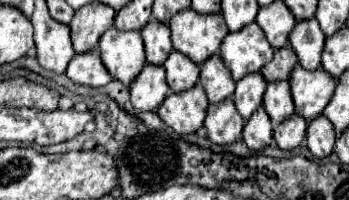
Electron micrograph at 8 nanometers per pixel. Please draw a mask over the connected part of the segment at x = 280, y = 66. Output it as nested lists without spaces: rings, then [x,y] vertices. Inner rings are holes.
[[[280,48],[274,52],[274,58],[260,72],[268,82],[290,80],[290,72],[296,64],[298,64],[296,52],[292,52],[292,48]]]

